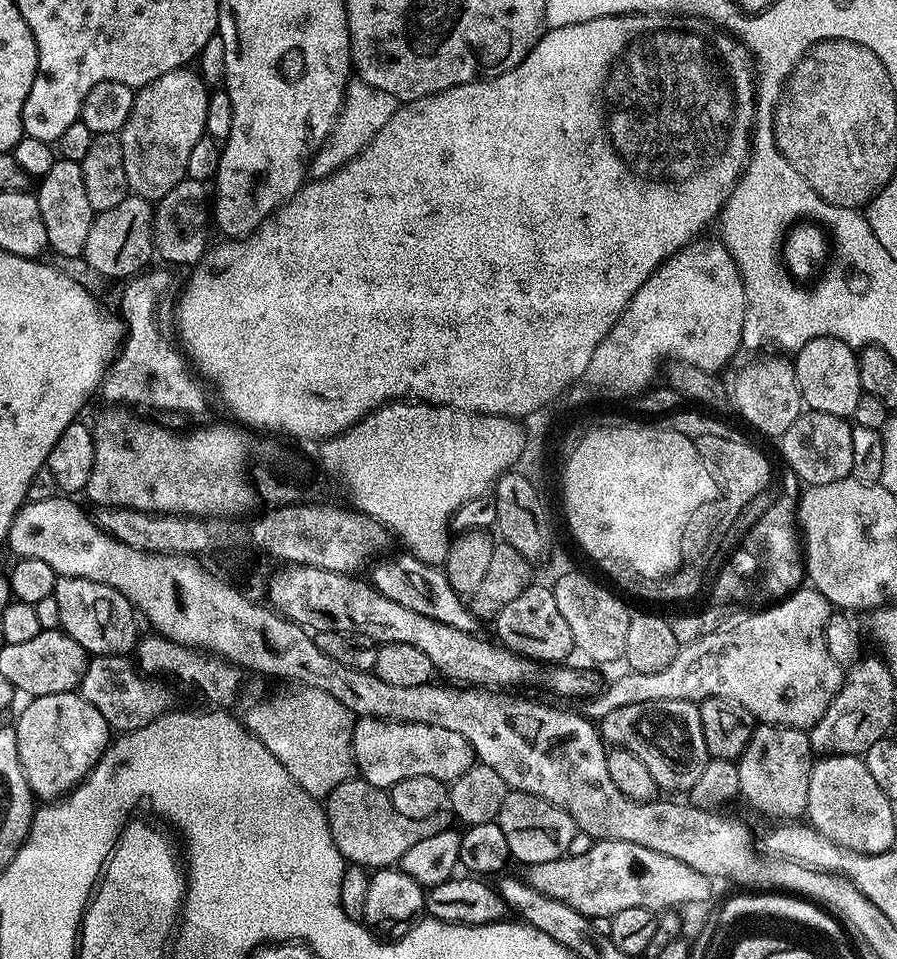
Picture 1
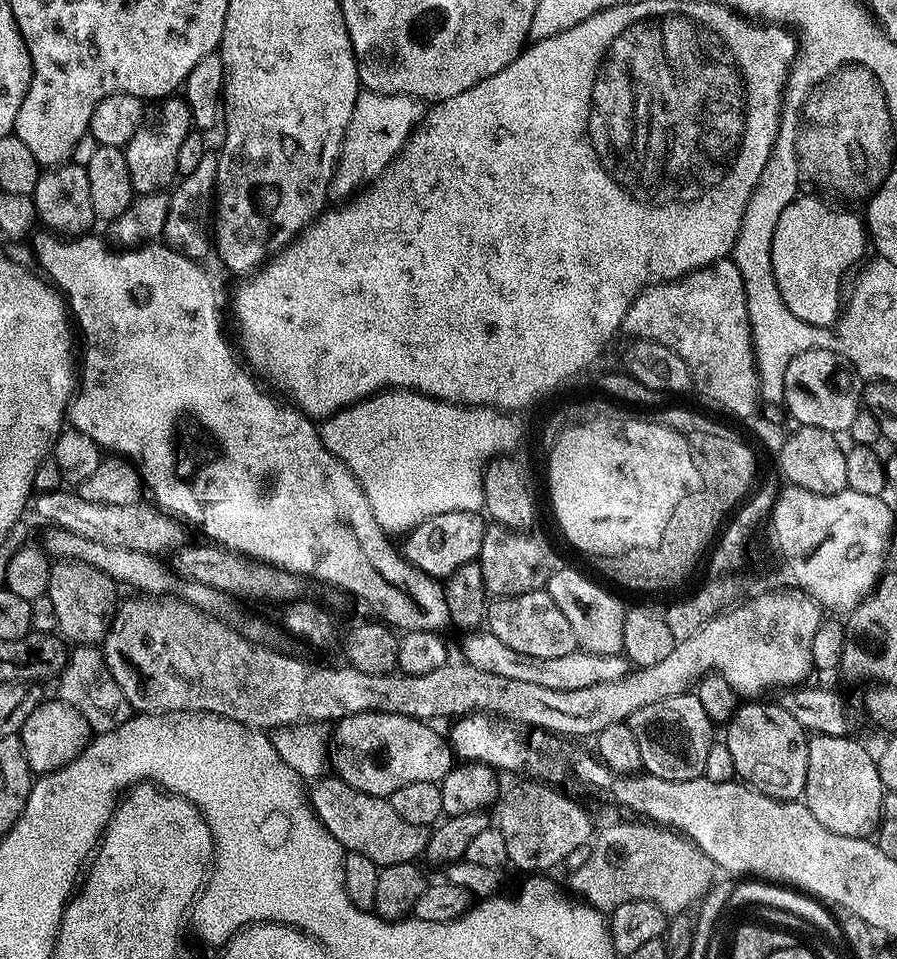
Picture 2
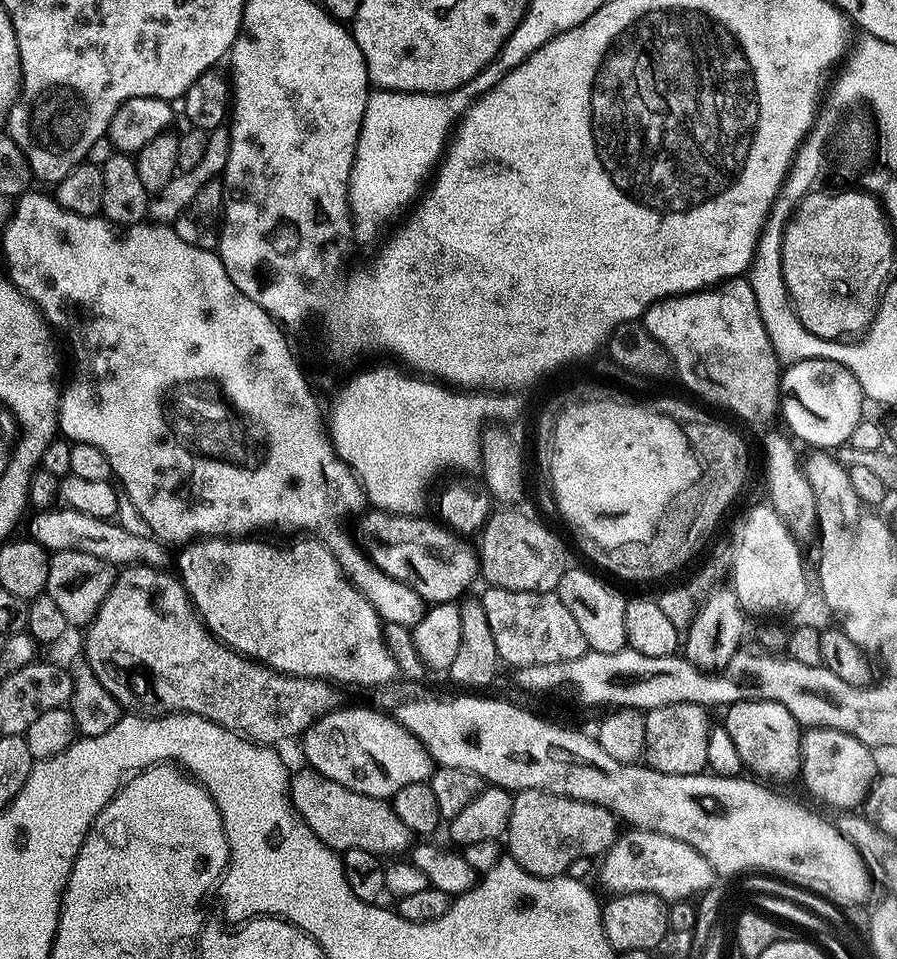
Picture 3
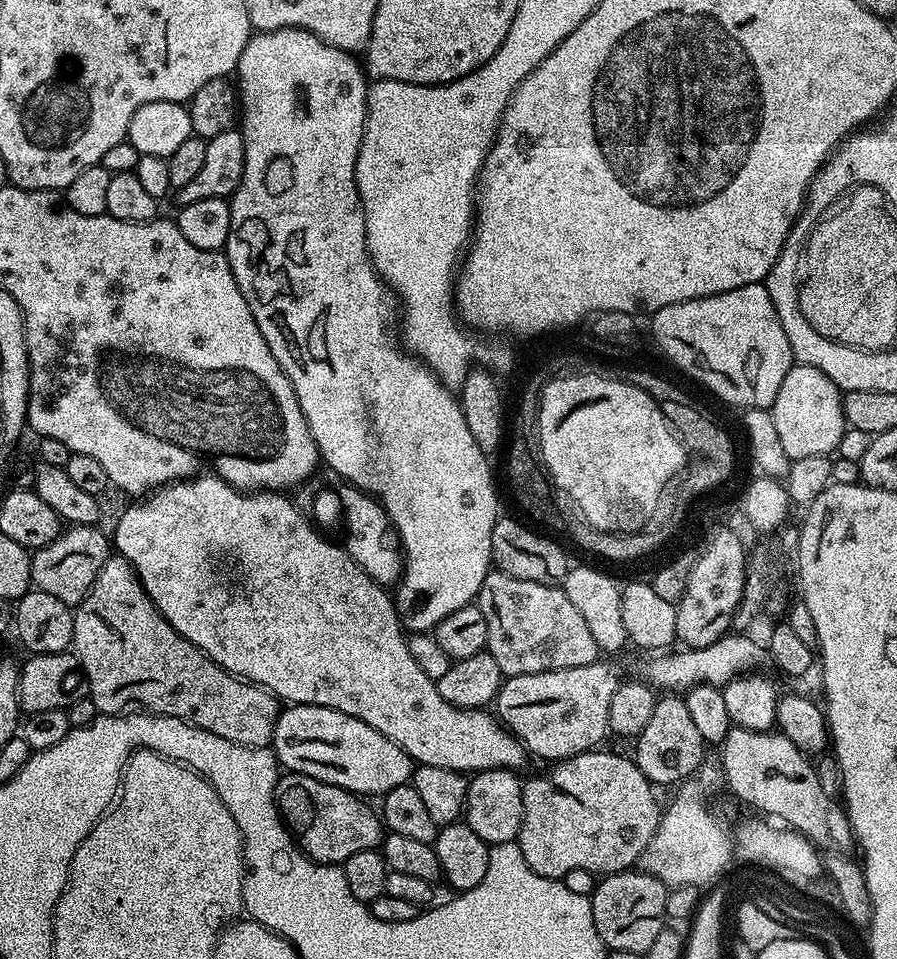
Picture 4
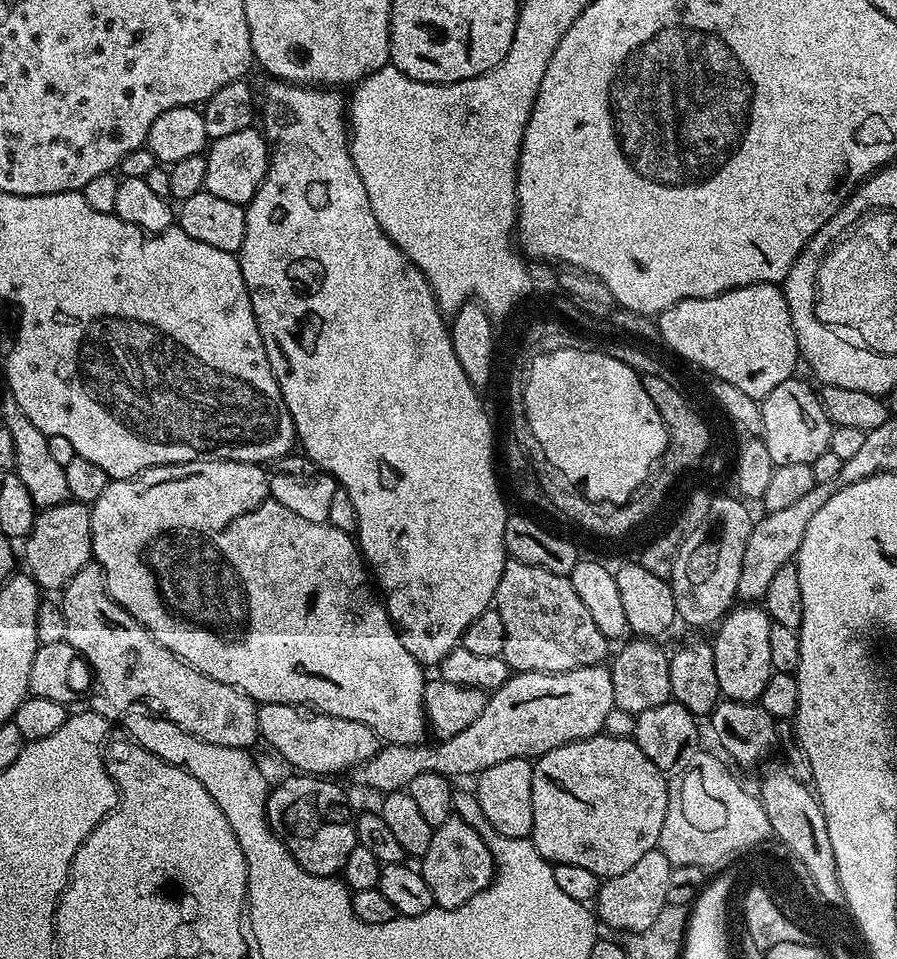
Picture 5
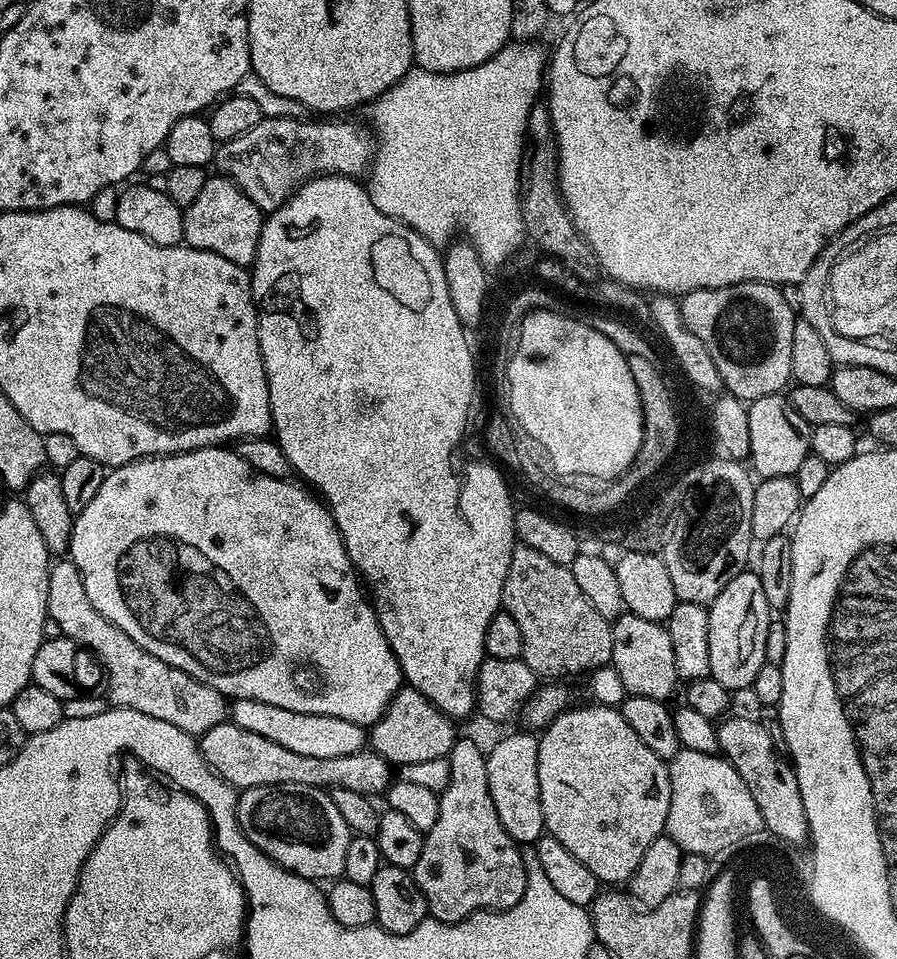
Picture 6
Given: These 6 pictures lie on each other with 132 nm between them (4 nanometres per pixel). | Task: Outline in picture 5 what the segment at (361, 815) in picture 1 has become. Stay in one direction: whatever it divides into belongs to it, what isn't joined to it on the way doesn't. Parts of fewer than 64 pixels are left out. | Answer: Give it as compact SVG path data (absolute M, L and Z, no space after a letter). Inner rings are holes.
M291 775L268 793L268 825L307 872L315 876L336 876L357 843L356 821L354 812L348 809L348 796L331 779Z

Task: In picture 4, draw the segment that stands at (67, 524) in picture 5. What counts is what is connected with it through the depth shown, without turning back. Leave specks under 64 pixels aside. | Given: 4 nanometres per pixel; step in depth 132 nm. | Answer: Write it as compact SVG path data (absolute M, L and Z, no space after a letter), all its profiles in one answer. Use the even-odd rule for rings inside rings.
M73 524L65 527L54 542L35 549L32 552L33 585L41 592L54 594L54 598L69 606L82 603L110 555L110 536L102 529L95 524Z

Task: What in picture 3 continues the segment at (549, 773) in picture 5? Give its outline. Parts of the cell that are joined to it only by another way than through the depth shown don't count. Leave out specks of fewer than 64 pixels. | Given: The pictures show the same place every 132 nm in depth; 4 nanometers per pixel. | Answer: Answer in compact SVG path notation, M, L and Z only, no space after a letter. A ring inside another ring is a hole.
M522 790L512 798L512 810L506 841L506 852L518 862L521 870L535 876L563 876L568 869L584 862L587 856L603 857L618 839L618 817L615 812L598 804L556 796L553 791Z

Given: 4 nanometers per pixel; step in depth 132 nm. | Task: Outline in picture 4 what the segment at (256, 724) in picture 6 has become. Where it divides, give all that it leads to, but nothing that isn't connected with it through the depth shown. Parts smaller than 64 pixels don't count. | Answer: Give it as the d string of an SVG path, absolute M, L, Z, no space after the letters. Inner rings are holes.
M294 704L285 707L276 720L270 747L276 753L281 769L330 782L348 792L355 792L361 798L368 798L368 795L383 797L385 792L394 790L394 786L409 783L414 771L412 759L397 744L390 742L386 734L378 734L374 726L366 726L366 722L350 714L342 714L338 710L317 704Z

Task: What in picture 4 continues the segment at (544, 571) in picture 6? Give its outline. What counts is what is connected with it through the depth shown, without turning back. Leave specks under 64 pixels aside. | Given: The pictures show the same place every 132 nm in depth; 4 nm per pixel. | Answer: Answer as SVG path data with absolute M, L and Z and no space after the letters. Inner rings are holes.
M489 570L480 587L478 607L482 610L482 618L486 618L486 650L494 658L494 662L498 662L501 677L590 666L601 655L598 642L594 642L582 614L578 614L574 602L566 598L563 587L542 582L526 582L526 578L514 578L499 570Z

